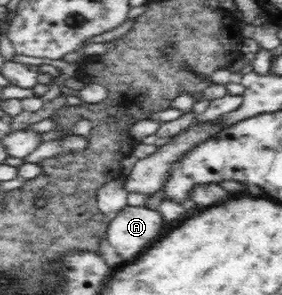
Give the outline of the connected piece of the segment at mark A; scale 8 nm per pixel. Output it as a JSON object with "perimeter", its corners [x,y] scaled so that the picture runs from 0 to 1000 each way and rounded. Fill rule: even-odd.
{"perimeter":[[[454,695],[401,729],[369,797],[433,875],[468,881],[610,780],[610,759],[560,712]]]}

